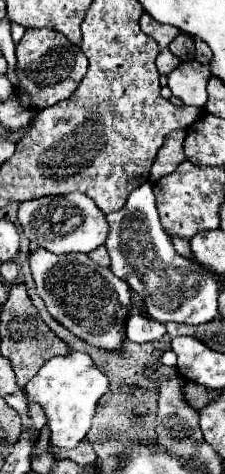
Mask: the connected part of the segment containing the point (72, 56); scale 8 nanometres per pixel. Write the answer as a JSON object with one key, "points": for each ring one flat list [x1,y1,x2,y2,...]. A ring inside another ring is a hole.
{"points":[[29,28,17,44,17,76,31,96,33,110,43,110,69,98,87,72,87,56,77,44,71,44,61,32,51,28]]}

